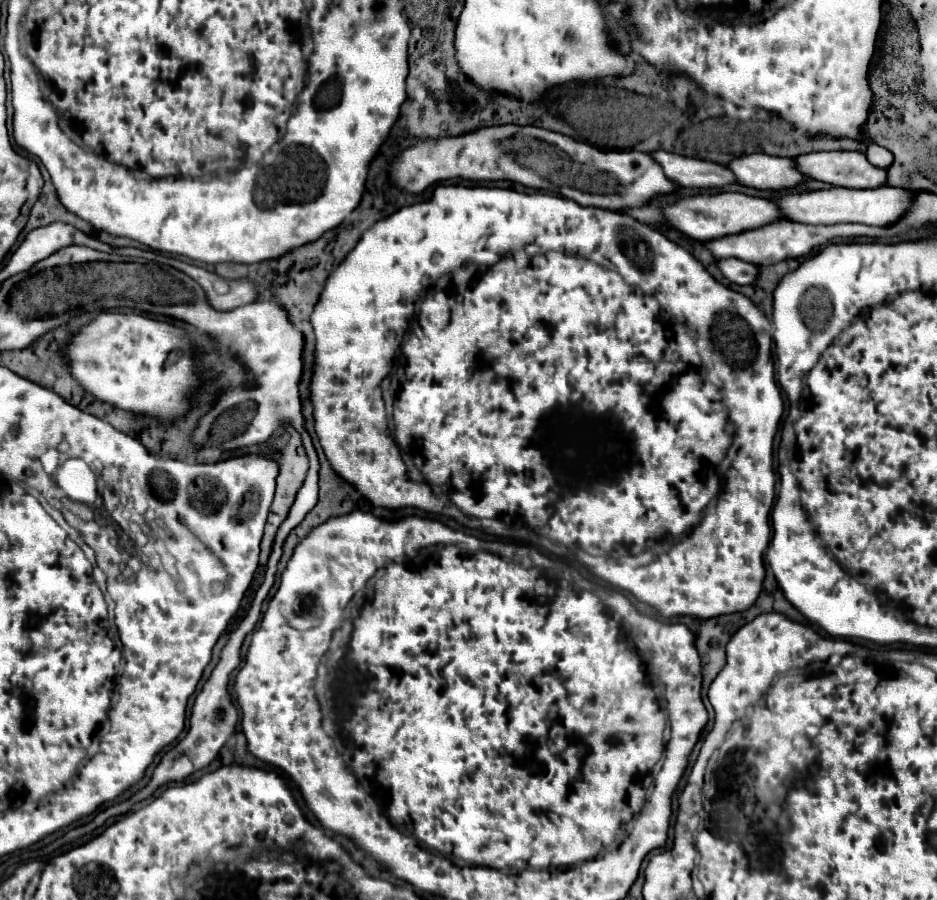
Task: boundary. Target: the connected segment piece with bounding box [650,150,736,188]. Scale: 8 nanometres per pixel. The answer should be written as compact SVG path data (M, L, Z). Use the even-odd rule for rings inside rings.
M666 150L650 152L650 156L662 166L668 180L688 188L722 188L724 184L736 182L734 174L720 164L672 154Z

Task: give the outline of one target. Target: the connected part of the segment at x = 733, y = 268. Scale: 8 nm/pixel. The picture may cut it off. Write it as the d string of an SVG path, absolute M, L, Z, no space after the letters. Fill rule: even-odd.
M720 258L716 260L716 266L722 272L722 276L734 284L752 284L758 274L758 268L754 264L736 258Z

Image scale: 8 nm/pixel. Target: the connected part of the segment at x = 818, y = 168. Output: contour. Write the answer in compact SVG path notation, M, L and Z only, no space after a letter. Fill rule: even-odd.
M810 152L794 160L804 176L832 186L878 188L886 182L886 170L868 164L862 152Z

